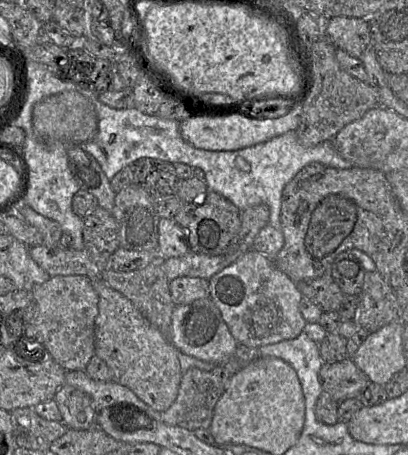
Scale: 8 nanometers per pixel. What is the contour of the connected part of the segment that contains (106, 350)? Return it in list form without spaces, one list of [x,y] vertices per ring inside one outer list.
[[[101,278],[91,279],[98,295],[98,315],[95,320],[95,356],[102,359],[112,372],[112,378],[129,388],[141,401],[155,411],[166,411],[175,401],[182,368],[178,350],[137,310],[132,302],[112,289]]]

